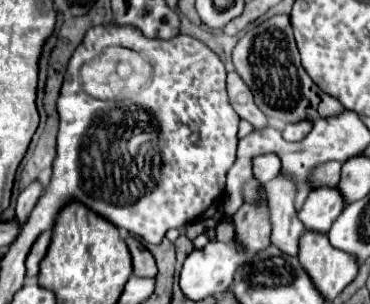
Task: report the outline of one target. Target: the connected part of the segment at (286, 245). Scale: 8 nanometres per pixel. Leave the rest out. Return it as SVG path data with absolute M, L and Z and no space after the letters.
M279 173L273 181L265 183L265 189L271 215L271 243L283 253L295 257L299 251L299 237L303 233L297 209L293 207L295 183Z

